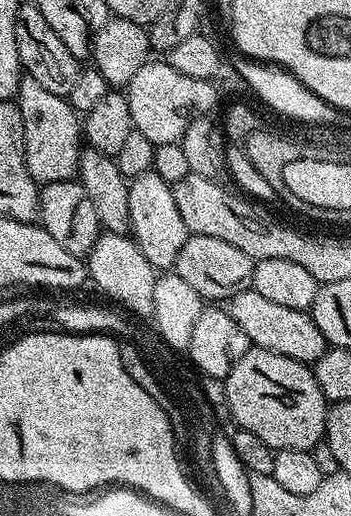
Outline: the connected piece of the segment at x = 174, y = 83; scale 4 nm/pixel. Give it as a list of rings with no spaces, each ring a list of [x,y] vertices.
[[[148,61],[131,77],[127,86],[127,98],[131,105],[131,121],[136,131],[143,133],[143,137],[147,137],[147,141],[155,145],[176,143],[181,140],[187,125],[191,125],[193,119],[208,116],[209,110],[217,107],[217,88],[208,79],[187,77],[184,73],[179,73],[179,69],[171,69],[167,61],[161,61],[161,63]]]

